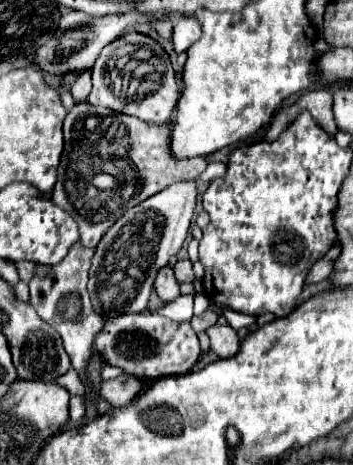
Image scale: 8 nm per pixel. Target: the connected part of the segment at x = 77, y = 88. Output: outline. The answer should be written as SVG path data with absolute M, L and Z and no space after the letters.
M81 72L71 86L71 94L73 94L75 104L85 102L85 98L89 96L89 90L91 90L91 72Z

